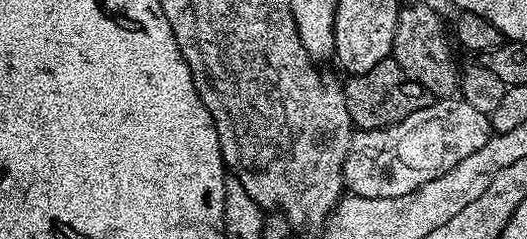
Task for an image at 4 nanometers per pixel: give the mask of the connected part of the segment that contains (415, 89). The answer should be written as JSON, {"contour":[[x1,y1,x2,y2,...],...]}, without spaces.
{"contour":[[392,56,384,58,367,72,346,77,343,89,347,100,347,112,358,131,395,125,411,112,427,108,431,101,428,92,415,80,411,80]]}

